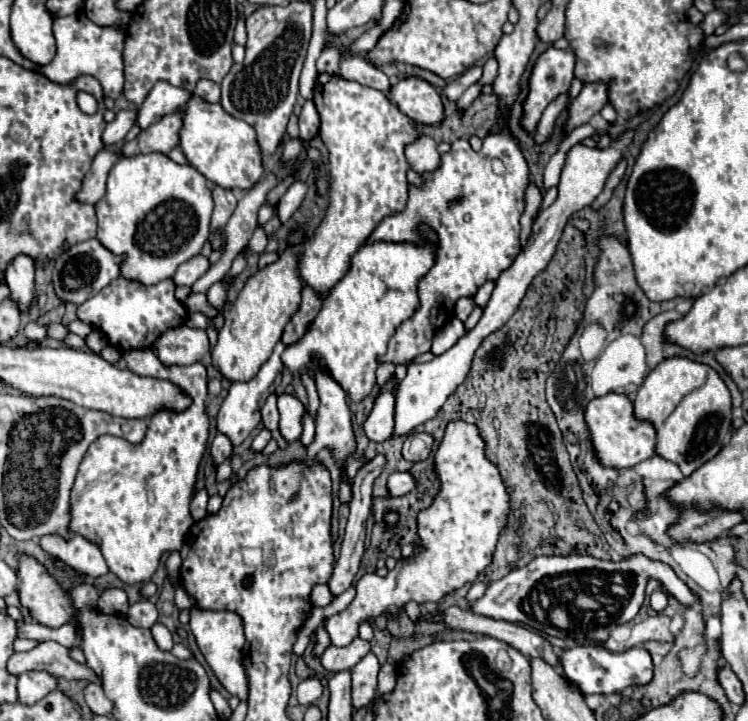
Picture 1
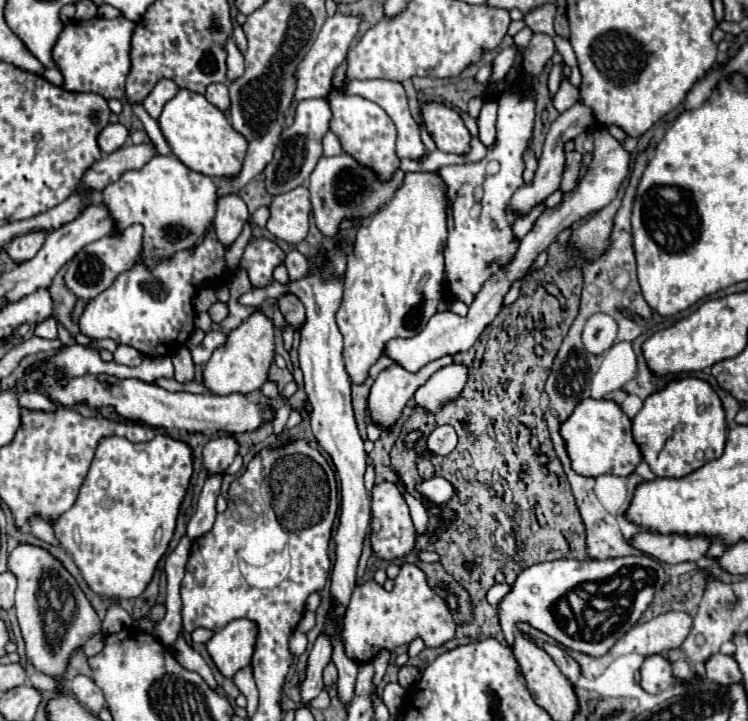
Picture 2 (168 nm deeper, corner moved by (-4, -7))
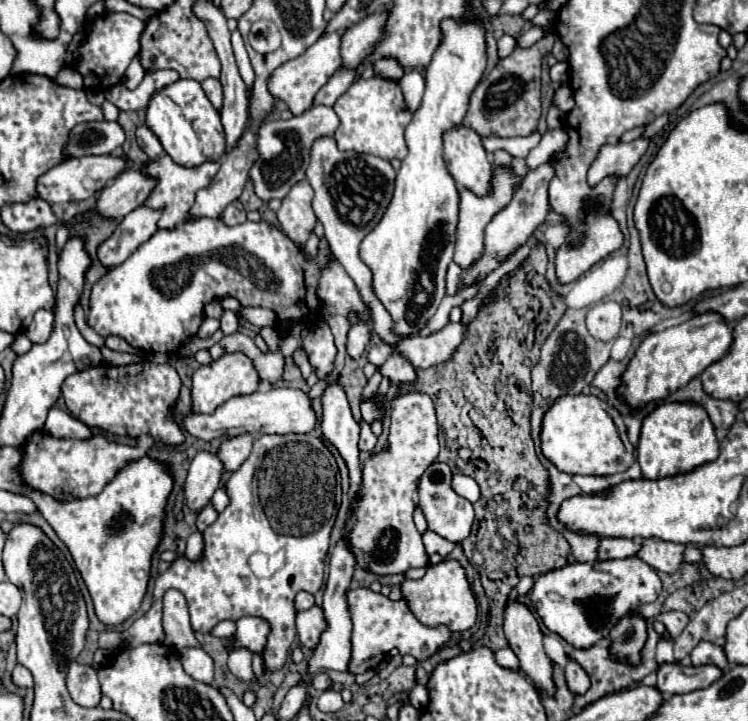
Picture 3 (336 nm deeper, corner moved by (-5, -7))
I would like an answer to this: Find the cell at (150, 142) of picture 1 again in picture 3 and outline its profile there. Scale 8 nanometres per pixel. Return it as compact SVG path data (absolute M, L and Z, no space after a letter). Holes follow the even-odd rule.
M99 155L99 157L79 157L63 161L63 165L57 165L55 169L49 169L39 179L39 197L49 203L67 203L67 201L83 201L101 191L107 183L111 183L115 177L119 177L125 171L127 159L125 157L113 157L113 155Z

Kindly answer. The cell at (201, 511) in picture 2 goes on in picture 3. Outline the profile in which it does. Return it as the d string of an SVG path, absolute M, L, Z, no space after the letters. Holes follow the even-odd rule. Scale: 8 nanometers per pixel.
M207 503L207 505L199 511L199 515L197 515L197 529L203 531L203 529L209 527L215 519L217 519L217 511L215 511L215 507L213 507L211 503Z

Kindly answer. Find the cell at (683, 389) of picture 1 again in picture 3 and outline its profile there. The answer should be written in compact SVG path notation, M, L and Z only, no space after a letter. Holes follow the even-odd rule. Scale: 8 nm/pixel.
M663 403L643 419L641 439L637 445L637 461L645 479L661 479L677 473L687 473L701 463L715 461L717 457L719 441L715 437L715 427L699 403Z

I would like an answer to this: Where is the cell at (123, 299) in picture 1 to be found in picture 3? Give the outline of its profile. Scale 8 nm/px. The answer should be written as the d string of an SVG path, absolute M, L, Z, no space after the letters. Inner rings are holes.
M199 217L199 219L191 219L191 221L185 221L183 225L177 225L173 231L165 231L165 229L159 229L149 241L145 241L125 263L121 263L119 267L111 269L109 273L105 273L95 285L93 285L93 291L91 291L91 299L89 299L89 317L87 317L87 325L99 333L101 337L109 337L109 335L117 335L121 339L125 339L133 349L139 349L143 353L177 353L183 345L185 339L197 335L197 329L199 325L203 323L203 305L213 301L213 299L223 299L227 295L231 297L237 297L241 301L243 307L267 307L267 309L273 309L279 317L279 323L283 329L289 327L289 323L297 323L297 321L313 321L317 317L317 311L321 307L319 303L319 297L317 297L317 279L319 279L319 267L325 265L327 257L331 255L329 247L327 247L327 241L321 239L319 241L319 257L317 261L309 261L307 255L287 237L283 235L279 229L271 227L269 223L265 221L259 221L259 223L251 223L251 221L245 221L243 225L235 225L235 229L227 229L227 225L223 225L221 219L209 219L209 217Z

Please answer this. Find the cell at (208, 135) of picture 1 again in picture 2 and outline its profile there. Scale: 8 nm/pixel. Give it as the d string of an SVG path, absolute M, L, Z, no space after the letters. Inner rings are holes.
M180 89L162 109L158 117L158 125L172 149L172 153L192 171L208 175L208 177L232 177L240 171L246 141L242 135L234 131L228 123L226 115L214 107L204 95L192 93L188 89Z

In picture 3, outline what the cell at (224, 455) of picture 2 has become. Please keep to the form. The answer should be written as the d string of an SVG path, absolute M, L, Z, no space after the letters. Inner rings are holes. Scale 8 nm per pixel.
M199 451L195 455L185 481L185 497L189 509L199 511L203 509L203 505L209 503L215 489L219 487L223 471L225 467L223 461L217 457L217 453Z

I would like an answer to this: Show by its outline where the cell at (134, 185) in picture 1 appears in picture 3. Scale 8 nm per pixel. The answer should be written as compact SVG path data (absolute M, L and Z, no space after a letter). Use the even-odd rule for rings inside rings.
M159 155L153 161L147 161L143 165L143 173L151 179L155 179L155 187L151 189L151 193L147 195L147 199L143 201L145 207L149 209L159 209L161 211L161 219L157 223L159 229L175 229L179 223L189 219L189 209L195 203L195 193L203 187L207 187L211 183L211 179L215 177L215 173L219 171L219 163L203 163L201 167L181 167L177 163L171 161L169 155Z

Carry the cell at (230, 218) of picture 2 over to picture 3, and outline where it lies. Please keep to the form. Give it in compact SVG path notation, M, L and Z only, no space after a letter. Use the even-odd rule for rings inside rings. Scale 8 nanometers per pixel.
M233 201L233 203L223 211L221 219L223 219L223 223L229 225L229 227L245 223L245 209L243 209L243 205L241 205L239 201Z

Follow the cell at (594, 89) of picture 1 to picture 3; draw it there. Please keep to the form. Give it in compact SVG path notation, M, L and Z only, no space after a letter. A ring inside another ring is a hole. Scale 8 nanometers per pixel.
M547 161L535 169L531 169L521 185L519 185L519 191L515 193L515 197L511 199L511 203L501 209L493 219L491 223L487 225L485 229L485 251L483 251L483 257L467 271L463 271L463 281L461 281L461 287L465 287L467 283L473 283L475 279L485 279L491 271L495 271L499 267L499 261L505 259L507 255L511 255L515 249L519 249L531 235L533 231L545 221L547 217L547 209L549 209L549 195L547 195L547 187L549 187L549 181L555 177L555 169L553 169L553 163Z

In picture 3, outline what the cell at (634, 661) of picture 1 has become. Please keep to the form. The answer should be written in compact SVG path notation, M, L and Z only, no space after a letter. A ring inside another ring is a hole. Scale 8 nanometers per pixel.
M663 663L657 669L655 687L665 695L689 693L695 689L705 689L721 677L721 669L715 665L681 665L681 663Z

